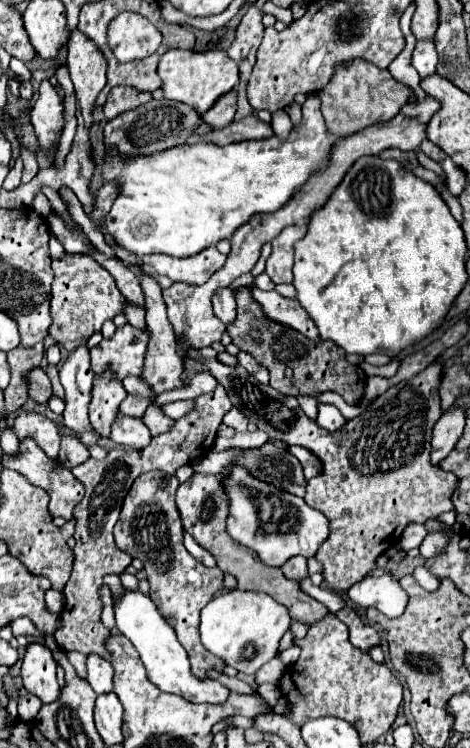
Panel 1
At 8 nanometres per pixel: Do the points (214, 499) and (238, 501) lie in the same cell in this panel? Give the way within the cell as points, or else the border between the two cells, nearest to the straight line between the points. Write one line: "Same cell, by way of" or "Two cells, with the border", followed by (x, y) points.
Two cells, with the border (222, 474), (222, 487), (228, 503), (226, 531), (230, 539), (256, 552), (263, 564), (280, 567)

